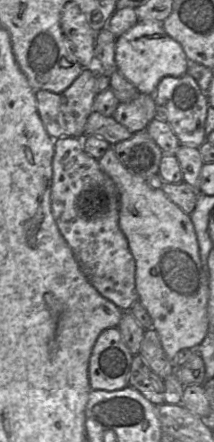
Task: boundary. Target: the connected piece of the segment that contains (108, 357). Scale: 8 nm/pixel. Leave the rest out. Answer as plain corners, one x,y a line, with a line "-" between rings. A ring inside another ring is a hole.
117,327
102,331
89,359
90,388
116,391
127,387
133,356

